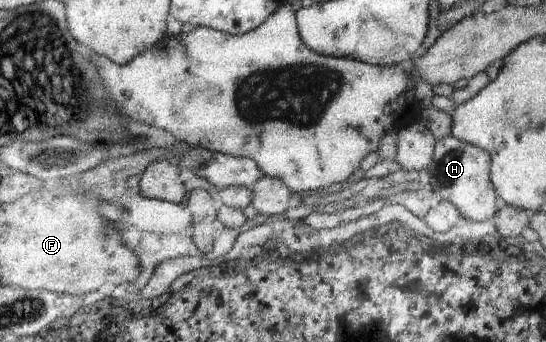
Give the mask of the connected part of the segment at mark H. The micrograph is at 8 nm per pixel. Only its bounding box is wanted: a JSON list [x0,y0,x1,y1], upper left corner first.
[426,134,500,222]

